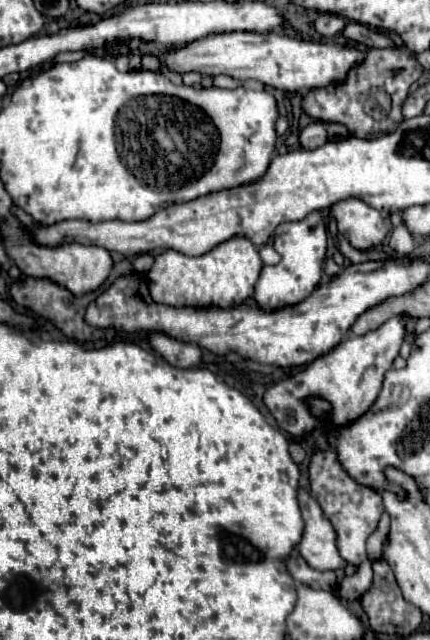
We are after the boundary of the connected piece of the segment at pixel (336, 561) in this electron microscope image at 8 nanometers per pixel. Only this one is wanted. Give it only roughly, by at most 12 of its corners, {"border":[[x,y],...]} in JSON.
{"border":[[301,490],[297,552],[315,570],[345,568],[335,528]]}

